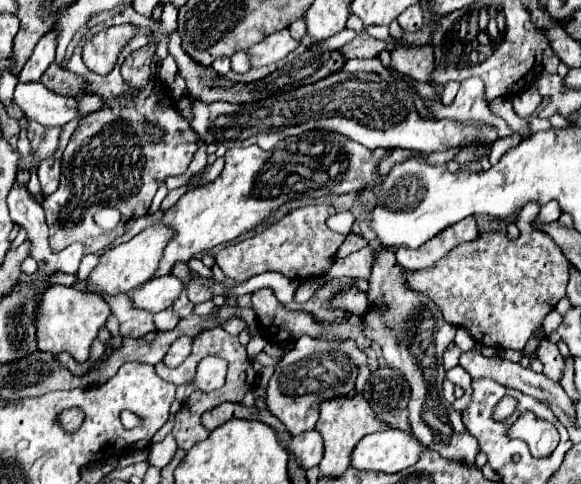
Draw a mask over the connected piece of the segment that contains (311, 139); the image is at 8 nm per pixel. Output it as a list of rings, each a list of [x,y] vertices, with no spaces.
[[[306,131],[306,135],[282,139],[272,151],[262,151],[258,145],[228,149],[222,173],[212,183],[184,193],[180,201],[166,211],[162,223],[172,225],[176,237],[166,245],[156,275],[168,275],[176,261],[188,261],[206,249],[256,229],[294,199],[346,195],[378,185],[382,181],[378,165],[386,155],[390,155],[390,151],[368,151],[360,143],[346,139],[346,135],[332,131]]]

